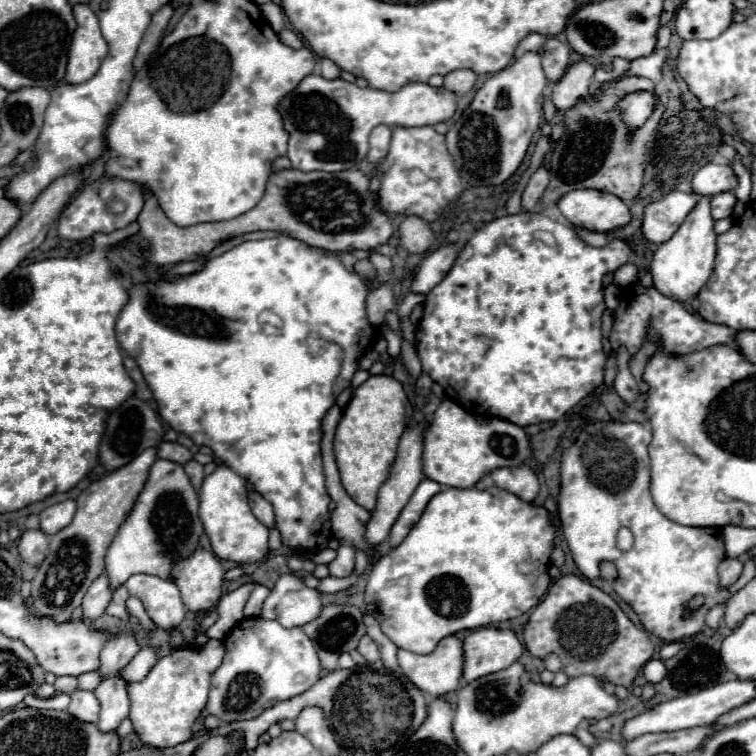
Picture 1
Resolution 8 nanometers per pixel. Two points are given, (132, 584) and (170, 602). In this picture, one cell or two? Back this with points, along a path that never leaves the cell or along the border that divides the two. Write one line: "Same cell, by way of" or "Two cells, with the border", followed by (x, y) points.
Same cell, by way of (151, 595)

